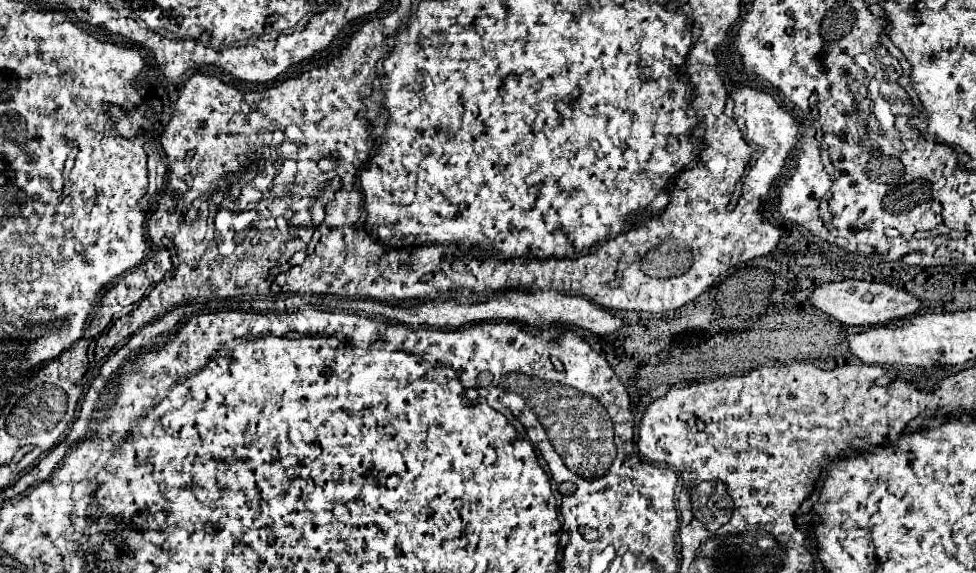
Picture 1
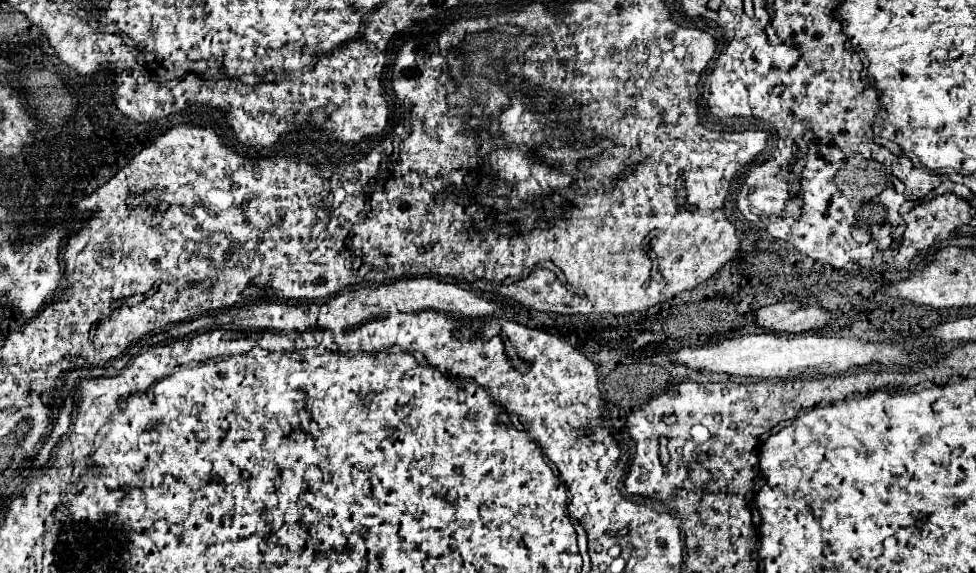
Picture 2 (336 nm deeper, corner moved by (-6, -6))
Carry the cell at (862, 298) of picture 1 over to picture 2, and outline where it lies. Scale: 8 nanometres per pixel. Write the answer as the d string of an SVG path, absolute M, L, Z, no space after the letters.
M776 303L762 307L754 313L756 325L766 329L766 331L776 331L776 333L804 333L808 329L820 329L832 321L832 315L820 307L802 307L798 303Z

